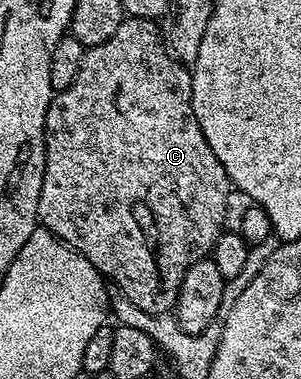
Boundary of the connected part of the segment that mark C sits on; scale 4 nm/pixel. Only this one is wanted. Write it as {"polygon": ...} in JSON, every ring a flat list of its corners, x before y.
{"polygon":[[127,17,119,29,115,29,114,35,103,41,103,45,86,50,75,81,71,81,67,89,54,94,45,122,45,172,37,218,42,228,85,257,113,287,118,287,116,290,125,295,132,305,138,306,144,313,167,315,176,308,179,285,183,285,187,269,191,269,195,261,210,258,215,241,226,230,225,214,229,211,231,184,223,165,219,165,219,157,211,153,211,145,207,145,207,137,203,137,203,129,193,112,193,76,190,68,170,55,166,40,157,32,157,27,154,20]]}

